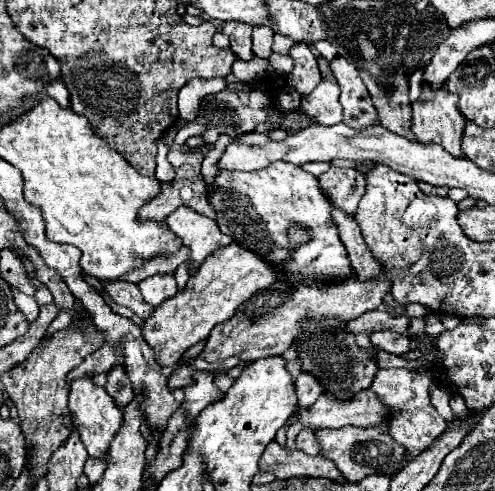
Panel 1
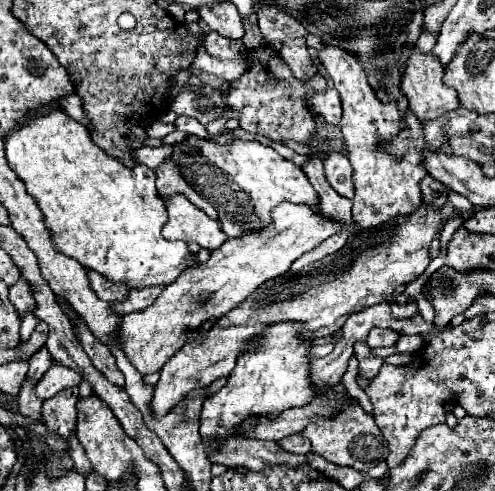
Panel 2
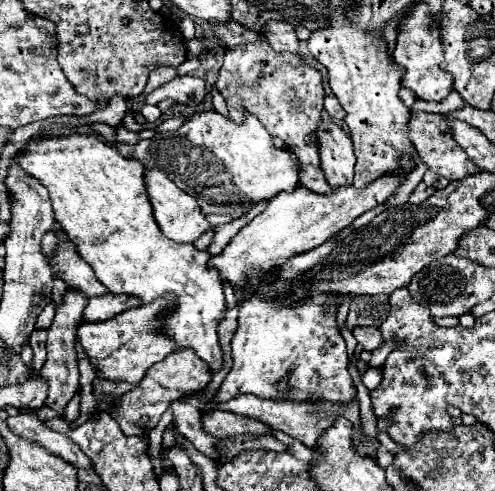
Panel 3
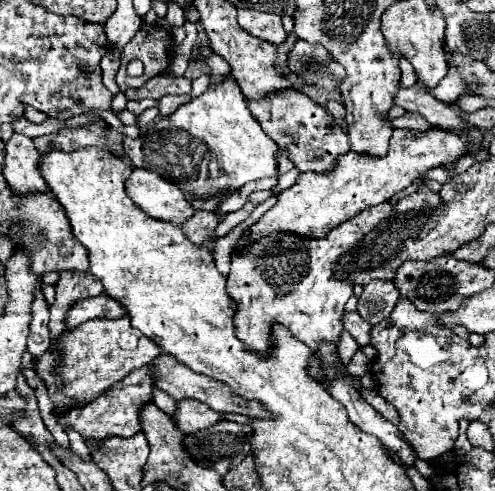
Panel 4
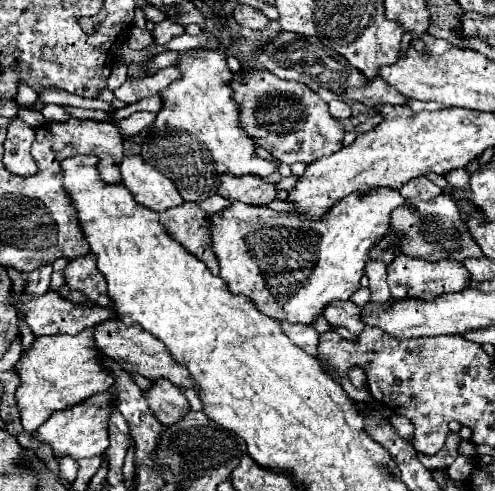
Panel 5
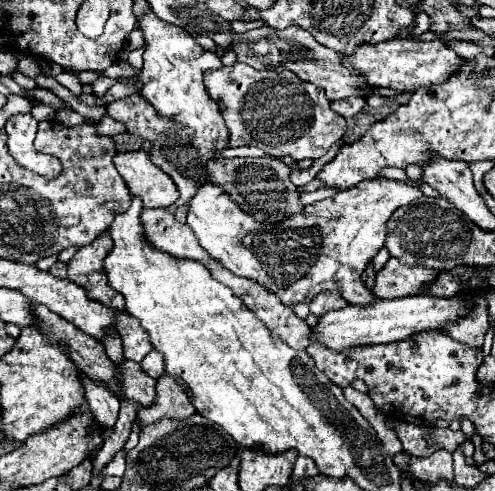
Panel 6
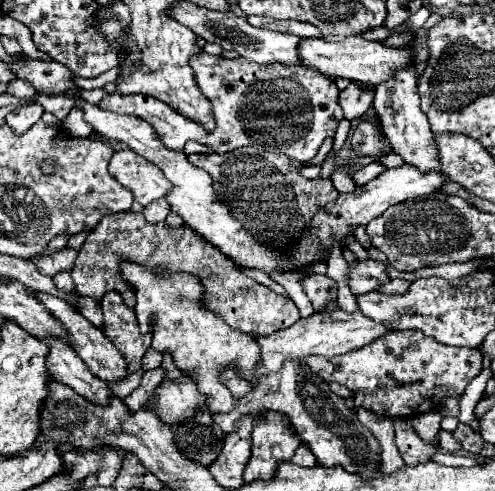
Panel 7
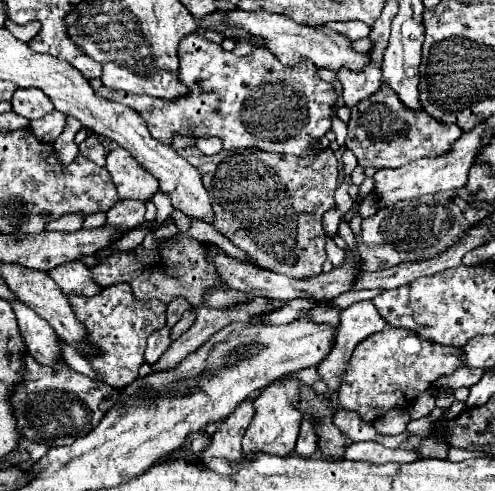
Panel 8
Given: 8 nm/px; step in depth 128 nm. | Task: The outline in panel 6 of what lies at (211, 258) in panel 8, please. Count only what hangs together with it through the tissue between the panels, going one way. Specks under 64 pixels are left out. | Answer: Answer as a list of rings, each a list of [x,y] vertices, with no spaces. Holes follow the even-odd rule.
[[[390,258],[384,268],[376,272],[372,294],[376,298],[400,298],[418,294],[420,286],[436,278],[436,270],[422,266],[404,266],[398,260]]]

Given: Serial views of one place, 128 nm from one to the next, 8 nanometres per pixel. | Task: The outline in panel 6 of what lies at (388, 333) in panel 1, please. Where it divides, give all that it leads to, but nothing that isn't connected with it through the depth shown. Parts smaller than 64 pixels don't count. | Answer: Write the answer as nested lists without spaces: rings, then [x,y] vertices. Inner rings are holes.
[[[324,290],[320,292],[312,304],[310,304],[310,312],[316,314],[316,316],[322,316],[324,312],[330,312],[330,310],[340,310],[344,308],[344,304],[348,304],[338,290]]]

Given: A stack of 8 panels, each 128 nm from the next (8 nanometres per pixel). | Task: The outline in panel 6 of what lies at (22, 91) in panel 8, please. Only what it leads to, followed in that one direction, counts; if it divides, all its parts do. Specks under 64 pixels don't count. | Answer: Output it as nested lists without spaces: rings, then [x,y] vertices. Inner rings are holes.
[[[16,114],[6,122],[6,134],[8,134],[8,150],[18,160],[20,166],[46,176],[54,178],[60,176],[62,164],[54,156],[42,156],[34,150],[32,142],[36,136],[38,120],[32,114]]]

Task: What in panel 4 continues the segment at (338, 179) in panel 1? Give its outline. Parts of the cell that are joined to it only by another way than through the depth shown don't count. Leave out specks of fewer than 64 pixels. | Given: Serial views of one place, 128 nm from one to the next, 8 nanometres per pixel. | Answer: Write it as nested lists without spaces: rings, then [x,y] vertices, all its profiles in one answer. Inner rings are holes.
[[[296,88],[274,90],[262,100],[246,100],[248,110],[260,122],[262,130],[278,144],[278,156],[286,154],[300,172],[324,172],[332,168],[336,156],[350,150],[350,140],[338,120],[334,120],[326,108],[314,102],[308,94]]]

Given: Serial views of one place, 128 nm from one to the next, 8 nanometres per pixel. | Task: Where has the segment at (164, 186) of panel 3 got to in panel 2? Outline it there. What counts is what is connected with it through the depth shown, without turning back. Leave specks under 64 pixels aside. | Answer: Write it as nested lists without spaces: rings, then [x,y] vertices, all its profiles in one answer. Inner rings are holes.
[[[76,94],[68,96],[68,100],[64,100],[64,104],[60,104],[60,106],[64,108],[64,112],[66,112],[70,118],[78,120],[78,122],[84,124],[84,126],[90,124],[90,120],[88,120],[88,116],[86,116],[86,112],[84,112],[84,108],[82,108],[82,102],[80,102],[80,98],[78,98]],[[162,146],[162,148],[138,148],[132,150],[132,154],[138,162],[150,166],[156,172],[156,168],[170,156],[170,148],[168,146]],[[184,194],[166,196],[164,204],[168,212],[168,222],[162,228],[164,238],[196,242],[208,250],[220,248],[226,242],[228,236],[222,232],[220,222],[208,218]]]

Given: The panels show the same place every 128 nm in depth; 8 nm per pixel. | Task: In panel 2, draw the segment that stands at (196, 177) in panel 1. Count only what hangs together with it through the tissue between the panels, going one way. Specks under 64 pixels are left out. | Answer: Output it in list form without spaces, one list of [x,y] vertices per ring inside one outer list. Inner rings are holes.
[[[164,162],[158,170],[156,170],[156,188],[162,196],[172,196],[172,194],[184,194],[194,206],[198,206],[200,210],[204,210],[210,218],[216,218],[216,210],[212,210],[212,206],[208,202],[202,202],[202,196],[198,196],[180,176],[180,170],[176,164],[172,162]]]

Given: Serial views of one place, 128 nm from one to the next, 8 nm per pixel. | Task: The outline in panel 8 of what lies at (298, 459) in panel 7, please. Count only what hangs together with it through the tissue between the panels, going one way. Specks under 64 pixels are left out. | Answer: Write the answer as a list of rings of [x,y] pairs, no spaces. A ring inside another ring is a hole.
[[[310,418],[302,420],[302,428],[300,428],[300,436],[296,442],[296,452],[302,456],[310,456],[314,454],[318,448],[318,434],[316,434],[316,424]]]

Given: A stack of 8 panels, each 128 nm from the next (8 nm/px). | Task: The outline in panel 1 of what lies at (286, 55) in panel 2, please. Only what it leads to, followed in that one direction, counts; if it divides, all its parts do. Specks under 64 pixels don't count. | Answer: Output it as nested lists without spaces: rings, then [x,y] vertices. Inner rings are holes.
[[[298,42],[290,48],[288,54],[294,60],[294,68],[286,76],[286,84],[300,94],[312,92],[312,88],[316,88],[316,84],[320,82],[320,70],[310,46],[304,42]]]

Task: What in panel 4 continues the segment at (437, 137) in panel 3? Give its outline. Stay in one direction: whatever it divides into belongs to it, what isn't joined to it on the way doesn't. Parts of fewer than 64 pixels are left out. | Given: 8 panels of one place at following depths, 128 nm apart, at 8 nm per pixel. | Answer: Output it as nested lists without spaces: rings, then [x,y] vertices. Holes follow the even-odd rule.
[[[408,112],[398,118],[392,118],[390,122],[396,128],[428,128],[428,120],[424,120],[422,116],[416,116],[416,114],[408,114]]]

